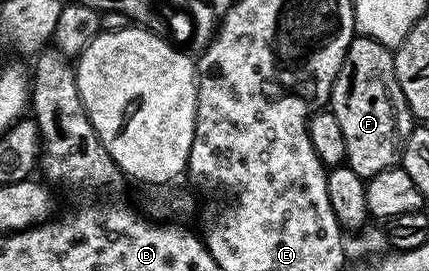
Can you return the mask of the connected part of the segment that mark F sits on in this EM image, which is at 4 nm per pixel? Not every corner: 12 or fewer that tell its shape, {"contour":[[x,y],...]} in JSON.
{"contour":[[355,37],[328,106],[368,180],[411,130],[393,51]]}

